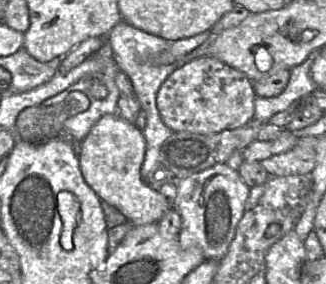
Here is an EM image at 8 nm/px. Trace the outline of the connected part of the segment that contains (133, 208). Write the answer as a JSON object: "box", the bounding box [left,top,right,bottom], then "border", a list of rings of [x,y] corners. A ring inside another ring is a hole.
{"box":[79,114,173,225],"border":[[[106,114],[81,141],[79,164],[87,184],[98,197],[116,207],[133,225],[158,222],[173,204],[144,182],[141,168],[145,159],[146,140],[140,129],[116,114]]]}

